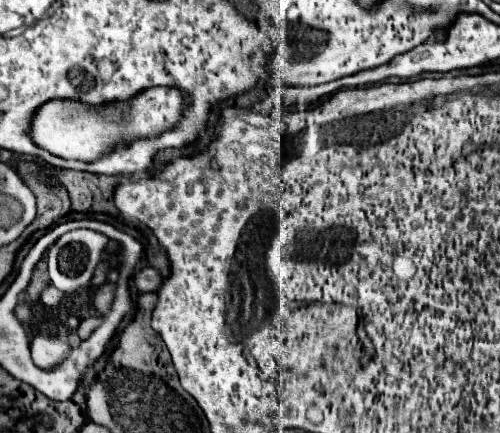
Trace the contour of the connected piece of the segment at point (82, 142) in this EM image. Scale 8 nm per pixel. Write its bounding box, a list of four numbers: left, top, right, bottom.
[30,88,184,162]

